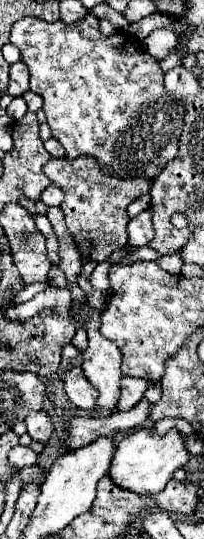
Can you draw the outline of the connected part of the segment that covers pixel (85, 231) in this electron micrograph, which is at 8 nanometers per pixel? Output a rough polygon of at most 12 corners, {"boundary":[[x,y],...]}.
{"boundary":[[50,159],[84,261],[126,247],[126,207],[152,181],[94,159]]}

